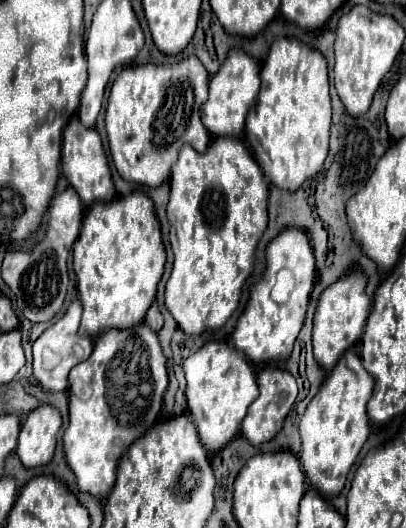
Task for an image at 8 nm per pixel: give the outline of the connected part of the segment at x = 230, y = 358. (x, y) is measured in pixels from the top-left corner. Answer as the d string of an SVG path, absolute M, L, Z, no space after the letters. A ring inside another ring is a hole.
M209 341L185 361L185 377L189 417L193 419L205 449L217 453L221 445L227 445L239 433L239 425L247 415L251 401L257 397L255 371L249 361L243 361L243 357L231 349L231 345L223 341Z

